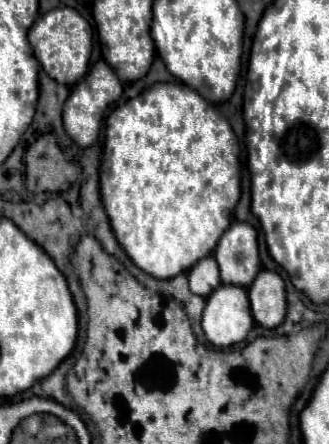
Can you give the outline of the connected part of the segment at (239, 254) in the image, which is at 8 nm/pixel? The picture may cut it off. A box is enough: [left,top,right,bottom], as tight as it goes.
[215,221,259,287]

